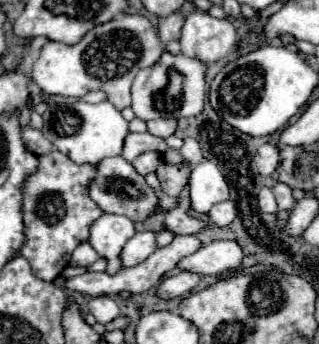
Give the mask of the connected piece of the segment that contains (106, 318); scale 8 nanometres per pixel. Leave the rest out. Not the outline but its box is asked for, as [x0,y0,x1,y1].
[88,296,118,324]

